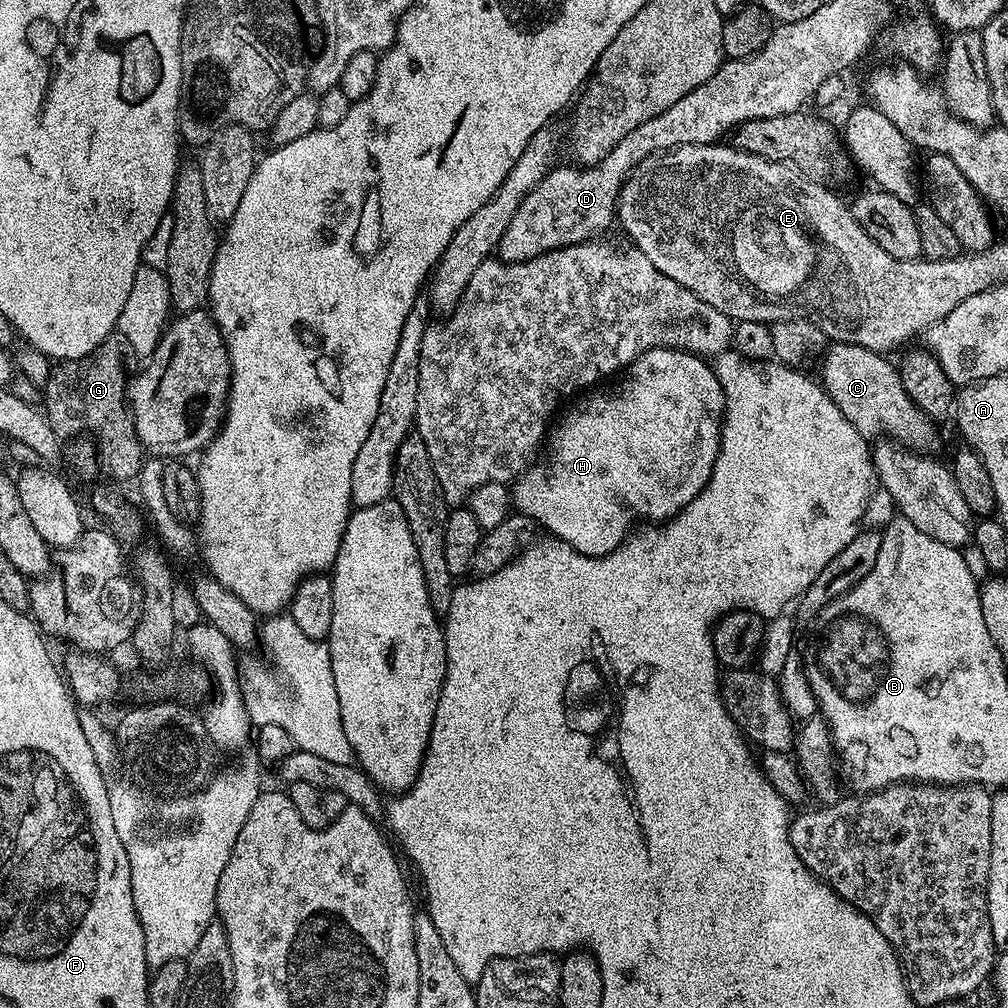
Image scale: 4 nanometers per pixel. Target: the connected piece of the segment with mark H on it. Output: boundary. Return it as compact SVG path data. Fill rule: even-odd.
M651 348L638 357L634 363L629 364L619 380L620 385L617 388L612 388L609 392L589 391L572 402L577 402L577 404L569 403L567 405L569 408L563 409L564 417L560 421L559 419L555 421L554 427L546 436L548 461L544 464L544 476L548 479L548 484L524 484L521 488L511 489L512 503L519 515L530 517L539 527L541 524L548 531L545 533L566 542L571 548L587 556L605 556L606 553L613 552L637 527L638 522L667 522L673 516L678 515L704 489L714 468L716 455L720 452L720 426L724 418L724 388L718 382L715 367L705 357L697 356L695 352L686 352L682 348Z

